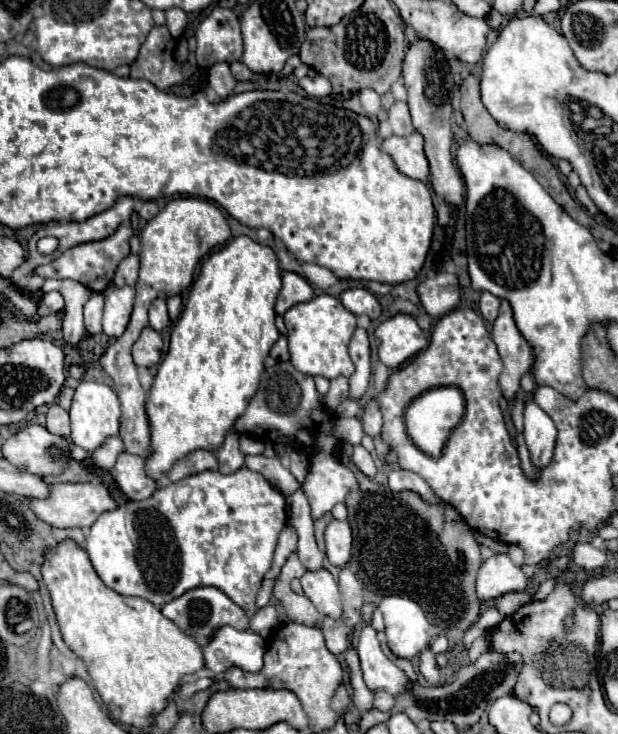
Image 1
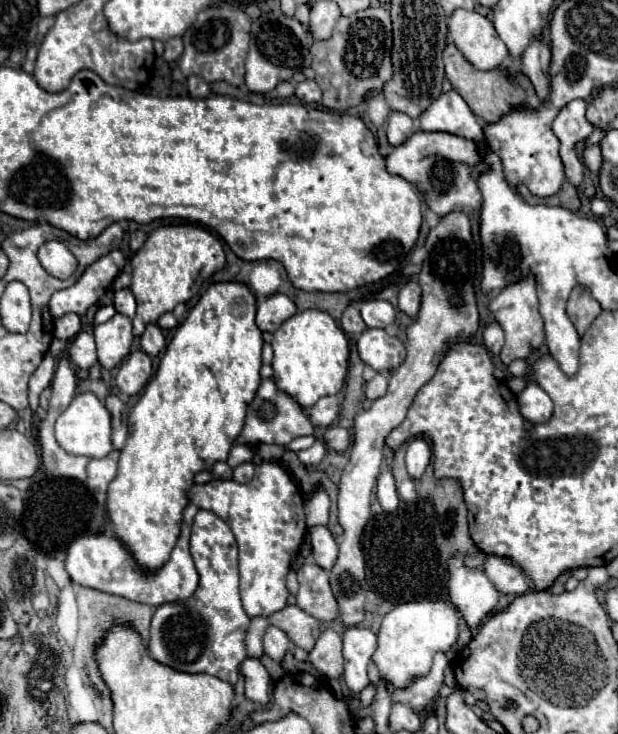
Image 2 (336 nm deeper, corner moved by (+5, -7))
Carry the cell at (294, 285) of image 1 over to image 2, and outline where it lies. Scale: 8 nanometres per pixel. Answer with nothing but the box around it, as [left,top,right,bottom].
[257,294,297,332]

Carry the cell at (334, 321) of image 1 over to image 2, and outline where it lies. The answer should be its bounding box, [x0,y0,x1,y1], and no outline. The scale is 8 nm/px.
[273,310,349,408]

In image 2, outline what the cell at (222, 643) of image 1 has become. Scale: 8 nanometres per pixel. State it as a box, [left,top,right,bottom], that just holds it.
[241,658,269,704]

